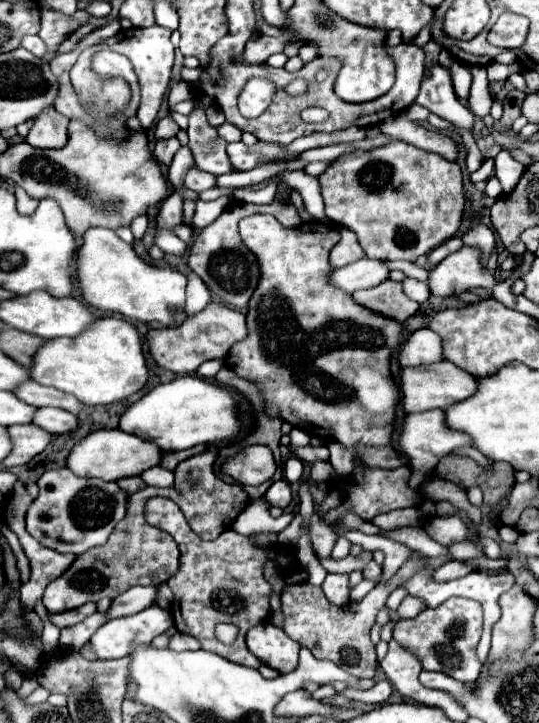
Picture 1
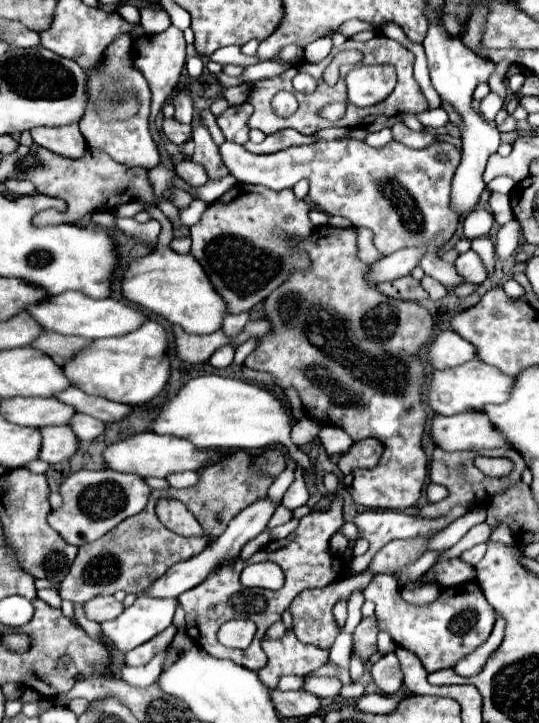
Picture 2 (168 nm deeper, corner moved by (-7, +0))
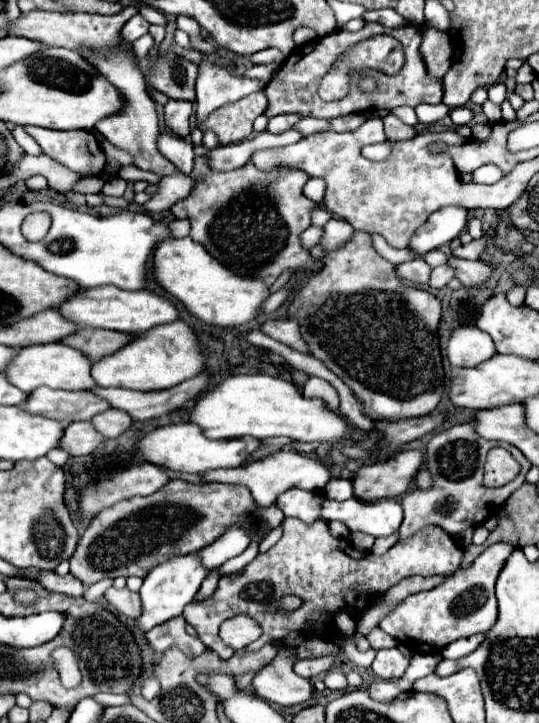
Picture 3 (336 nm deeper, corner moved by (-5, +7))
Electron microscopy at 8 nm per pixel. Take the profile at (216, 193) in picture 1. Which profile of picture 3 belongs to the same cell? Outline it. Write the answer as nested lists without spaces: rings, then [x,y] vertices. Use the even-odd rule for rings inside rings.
[[[122,166],[120,170],[118,170],[118,176],[120,178],[124,178],[124,180],[132,180],[132,182],[136,182],[136,180],[146,180],[146,182],[150,182],[150,184],[158,184],[158,176],[154,176],[154,174],[150,174],[150,172],[138,172],[138,168],[134,168],[134,166]]]

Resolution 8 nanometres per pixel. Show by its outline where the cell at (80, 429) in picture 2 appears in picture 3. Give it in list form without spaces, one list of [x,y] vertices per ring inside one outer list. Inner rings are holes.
[[[106,410],[98,416],[92,418],[92,424],[98,428],[98,432],[102,432],[102,436],[106,438],[118,438],[120,434],[124,434],[130,426],[132,426],[132,416],[124,410]]]

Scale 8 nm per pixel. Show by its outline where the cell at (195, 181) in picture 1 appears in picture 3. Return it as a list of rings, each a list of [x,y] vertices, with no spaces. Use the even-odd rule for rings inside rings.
[[[158,134],[158,150],[162,152],[162,156],[166,156],[180,172],[188,174],[192,172],[194,166],[194,150],[192,150],[192,142],[174,134]]]

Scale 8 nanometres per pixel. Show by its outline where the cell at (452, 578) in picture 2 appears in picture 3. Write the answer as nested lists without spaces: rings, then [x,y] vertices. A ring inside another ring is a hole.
[[[285,517],[282,522],[282,538],[266,552],[258,554],[254,562],[250,562],[242,572],[220,578],[218,592],[214,600],[204,600],[202,604],[190,602],[184,608],[188,624],[192,624],[198,632],[198,638],[204,642],[208,650],[214,650],[222,660],[234,656],[234,650],[224,646],[218,636],[218,628],[224,620],[236,614],[248,614],[262,626],[262,640],[250,644],[246,650],[256,652],[268,642],[280,642],[290,632],[310,632],[316,638],[334,640],[338,636],[336,628],[332,628],[334,614],[346,612],[352,618],[360,614],[362,608],[370,604],[378,594],[386,594],[392,586],[396,586],[406,576],[394,576],[404,572],[422,572],[422,574],[450,574],[456,572],[464,556],[464,548],[456,544],[456,538],[450,536],[440,526],[428,526],[426,530],[418,530],[408,536],[400,544],[392,546],[384,554],[372,554],[356,550],[344,538],[332,538],[328,523],[318,520],[312,524],[302,524],[300,520]],[[322,540],[322,542],[318,542]],[[334,592],[334,594],[332,594]],[[296,594],[304,598],[304,608],[298,608],[294,616],[262,616],[262,608],[272,604],[274,600]],[[364,596],[364,602],[360,602]],[[320,598],[320,600],[314,600]]]

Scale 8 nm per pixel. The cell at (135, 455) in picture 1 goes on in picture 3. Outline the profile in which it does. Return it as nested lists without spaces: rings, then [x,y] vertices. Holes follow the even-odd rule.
[[[180,422],[170,424],[164,428],[158,428],[142,438],[142,444],[138,444],[138,450],[142,452],[144,460],[164,466],[168,470],[178,472],[192,472],[202,474],[216,468],[240,468],[246,464],[246,460],[262,446],[256,438],[234,438],[234,440],[210,440],[204,436],[202,428],[192,422]]]

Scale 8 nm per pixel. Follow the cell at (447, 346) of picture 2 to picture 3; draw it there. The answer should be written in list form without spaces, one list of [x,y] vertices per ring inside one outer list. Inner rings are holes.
[[[460,326],[454,330],[448,344],[448,360],[458,368],[474,368],[496,354],[492,338],[474,326]]]

